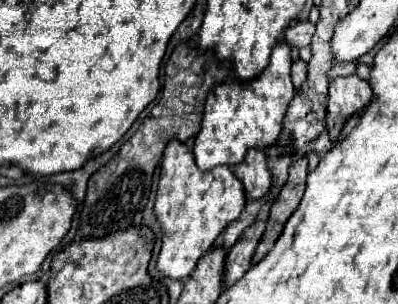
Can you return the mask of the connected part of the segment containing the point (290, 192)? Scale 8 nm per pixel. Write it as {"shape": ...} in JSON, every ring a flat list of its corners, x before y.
{"shape":[[300,157,298,161,294,161,290,165,288,181,282,187,280,195,272,203,264,237,260,239,258,249,256,249,254,257,252,257,252,263,254,265,268,255,268,251,272,249,272,245,276,243,276,239,280,237,280,233,282,233,288,217,298,209,300,199,304,195,304,187,306,187,306,175,308,175,308,159,306,157]]}

